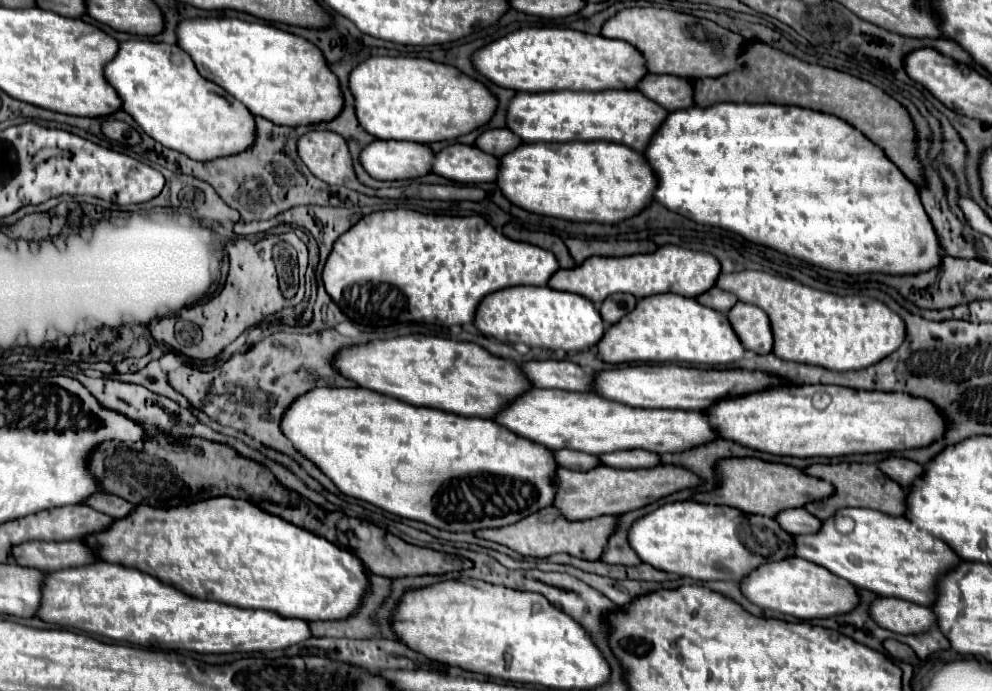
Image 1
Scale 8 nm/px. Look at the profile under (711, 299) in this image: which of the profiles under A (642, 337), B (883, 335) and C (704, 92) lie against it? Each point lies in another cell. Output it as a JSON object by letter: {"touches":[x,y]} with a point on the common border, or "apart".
{"A":{"touches":[710,307]},"B":{"touches":[727,291]},"C":"apart"}

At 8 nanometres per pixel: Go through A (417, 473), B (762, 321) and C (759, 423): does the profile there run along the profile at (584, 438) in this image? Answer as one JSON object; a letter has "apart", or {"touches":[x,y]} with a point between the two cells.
{"A":{"touches":[520,436]},"B":"apart","C":{"touches":[712,427]}}

